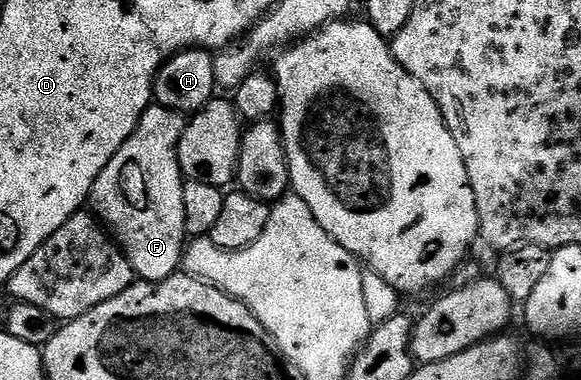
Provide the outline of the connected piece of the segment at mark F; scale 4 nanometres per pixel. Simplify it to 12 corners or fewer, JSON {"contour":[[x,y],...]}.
{"contour":[[151,104],[90,204],[141,281],[177,273],[183,115]]}

